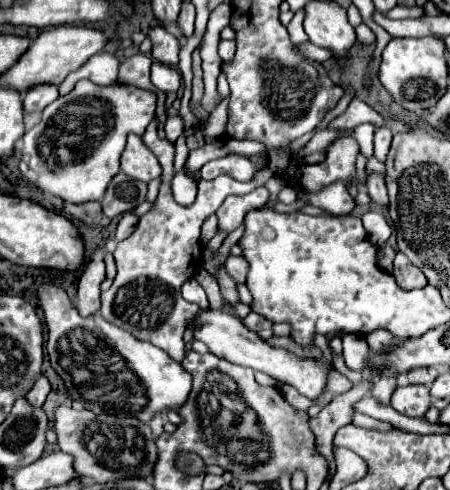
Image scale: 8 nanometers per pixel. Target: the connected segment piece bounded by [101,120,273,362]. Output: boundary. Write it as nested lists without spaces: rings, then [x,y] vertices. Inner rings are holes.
[[[153,120],[153,124],[149,124],[145,130],[143,144],[157,156],[163,166],[161,188],[153,208],[139,220],[135,232],[127,240],[119,242],[113,252],[117,262],[117,276],[113,286],[101,294],[101,316],[113,326],[131,332],[137,340],[151,342],[165,350],[173,360],[181,362],[185,358],[183,332],[199,312],[197,304],[191,304],[181,296],[181,286],[193,278],[201,266],[201,224],[207,216],[217,212],[227,196],[253,192],[255,188],[263,186],[273,176],[273,172],[271,168],[263,168],[249,182],[239,182],[224,174],[211,181],[200,179],[195,202],[191,206],[181,206],[171,194],[171,180],[175,176],[175,146],[167,138],[157,136],[157,120]]]

